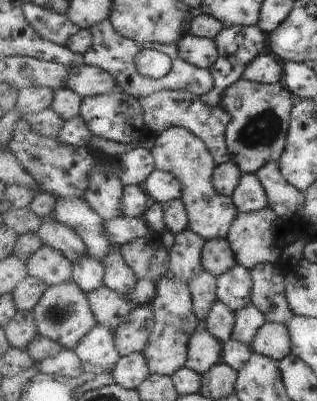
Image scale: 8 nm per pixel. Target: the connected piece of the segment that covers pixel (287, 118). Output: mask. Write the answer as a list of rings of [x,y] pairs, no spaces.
[[[240,79],[222,95],[221,106],[230,113],[232,121],[227,129],[227,142],[234,160],[244,172],[258,173],[265,165],[280,162],[288,149],[289,132],[291,131],[292,114],[298,99],[293,91],[284,84],[263,84],[260,82]]]

